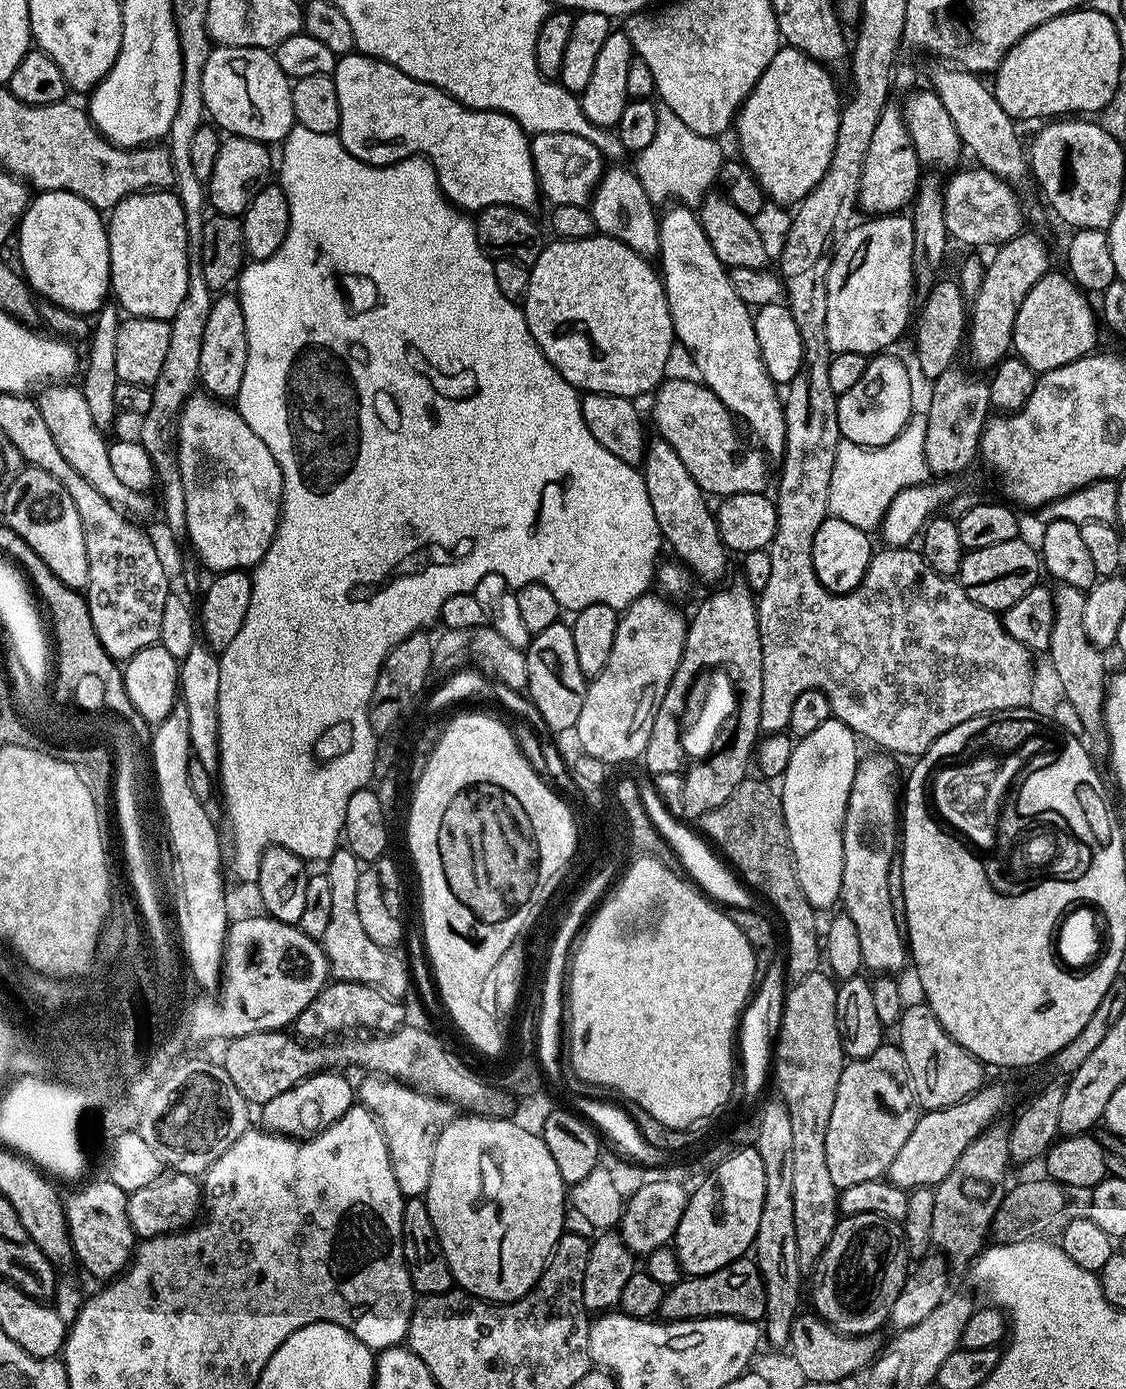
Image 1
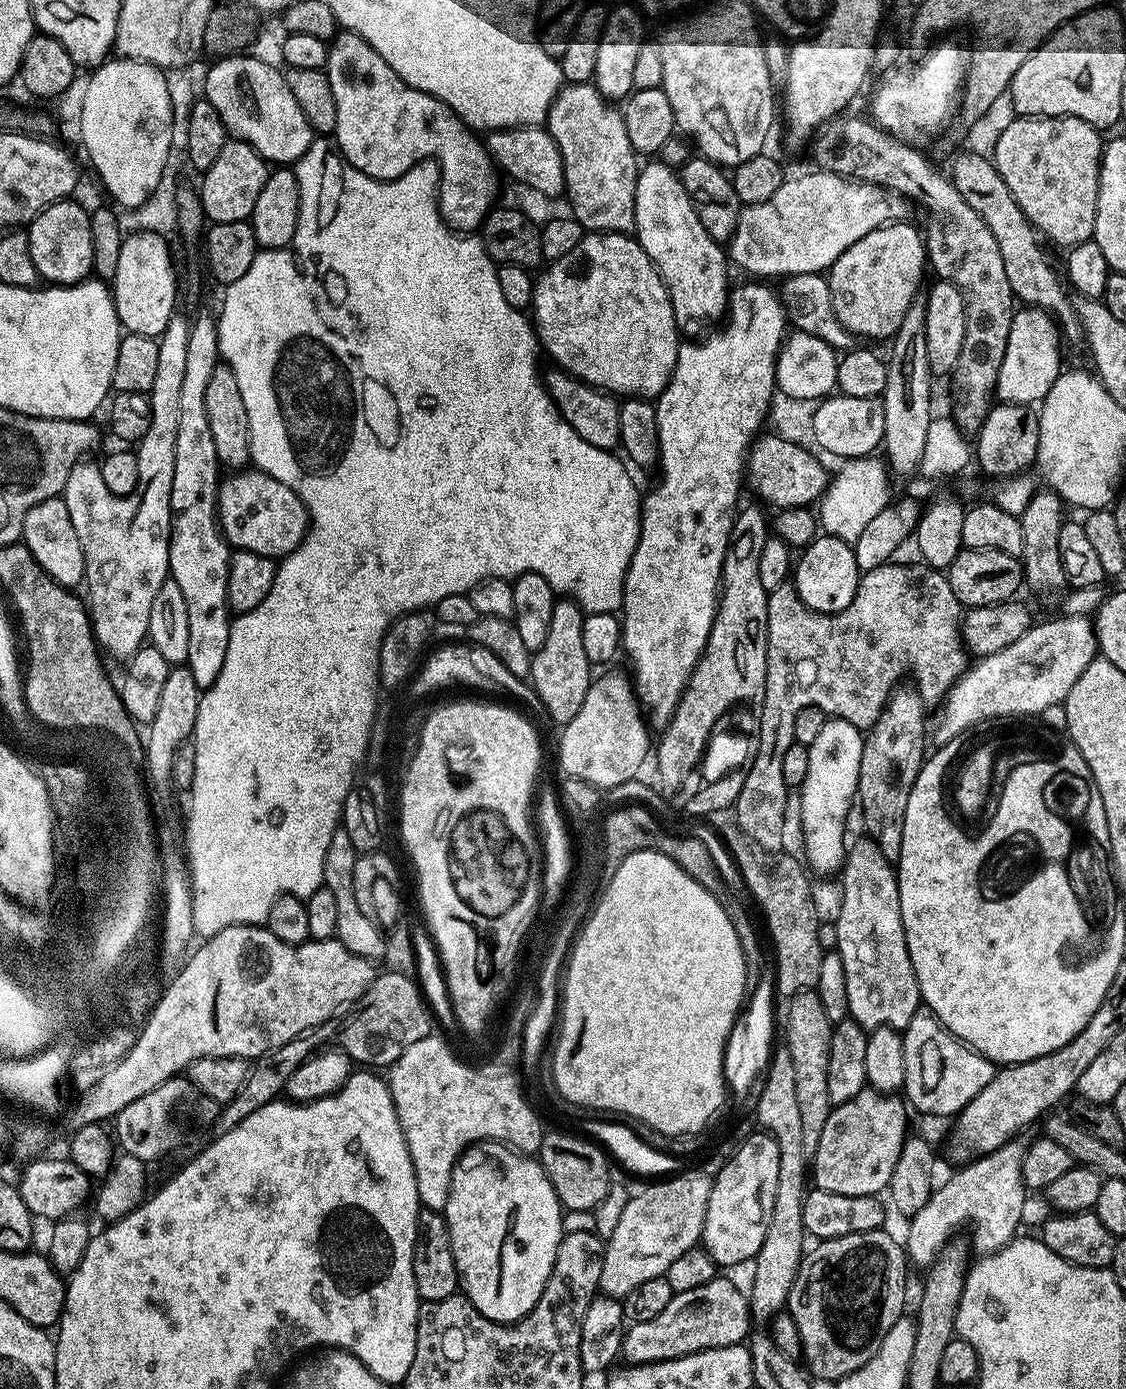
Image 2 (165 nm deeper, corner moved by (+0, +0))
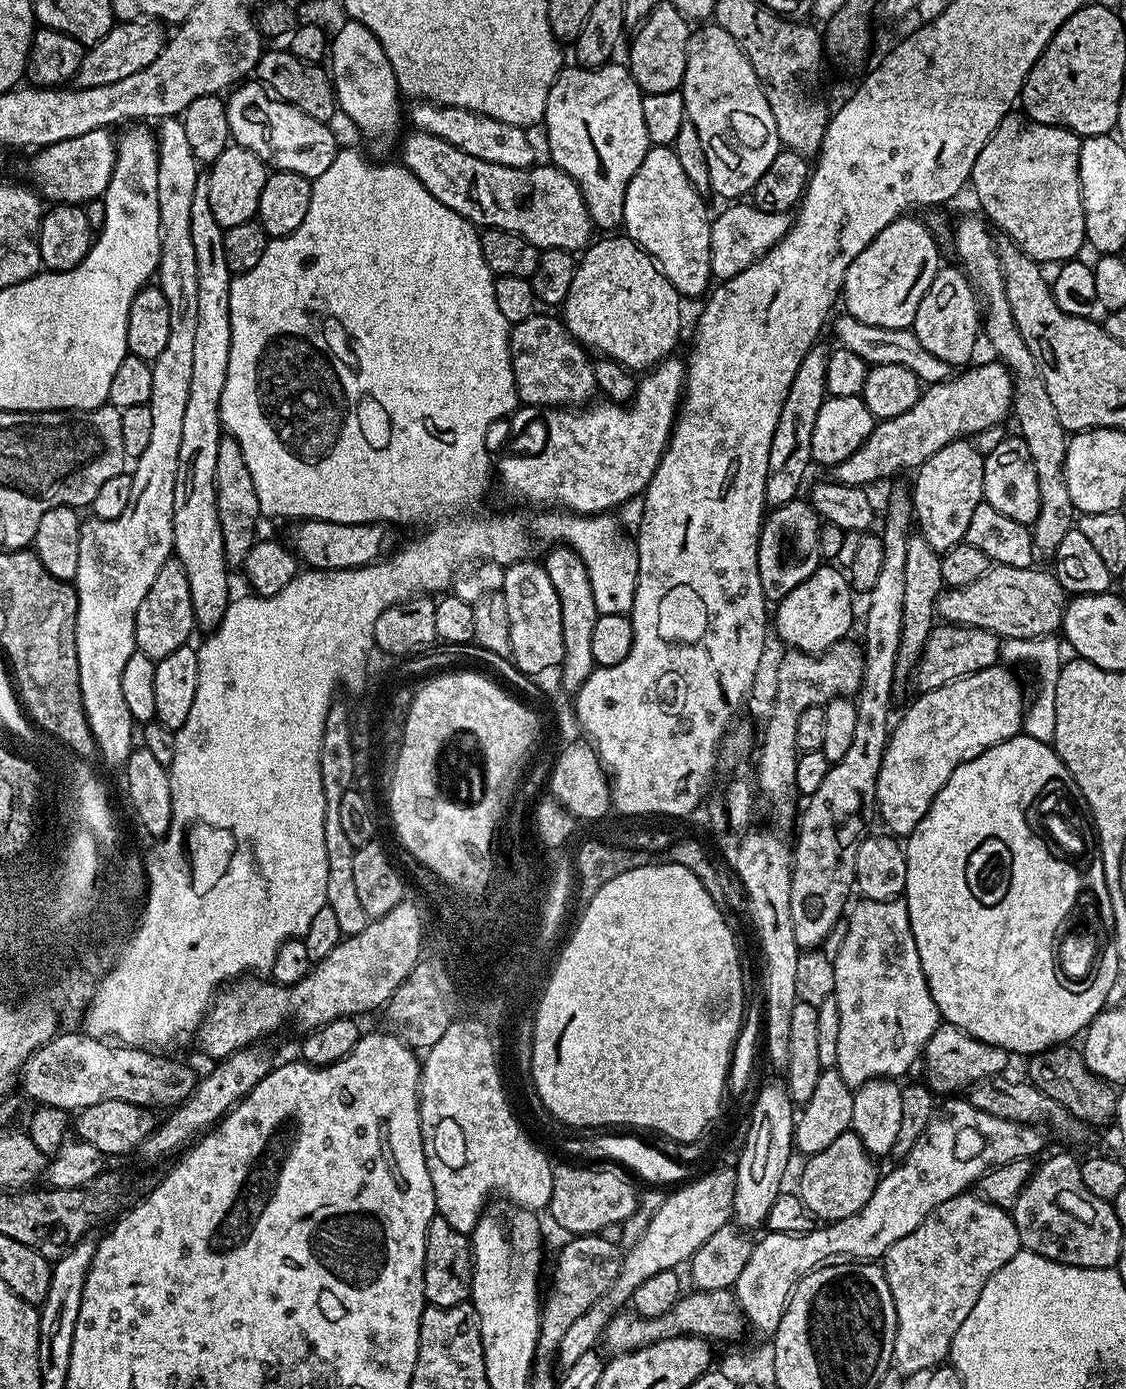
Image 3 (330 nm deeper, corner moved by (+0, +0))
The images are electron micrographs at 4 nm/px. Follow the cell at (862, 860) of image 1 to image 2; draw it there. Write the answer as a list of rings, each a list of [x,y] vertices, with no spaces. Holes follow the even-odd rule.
[[[863,838],[853,848],[847,849],[840,884],[844,893],[840,896],[840,913],[836,916],[835,951],[842,958],[846,969],[846,998],[848,1015],[865,1030],[894,1028],[902,1030],[922,1007],[918,982],[914,978],[914,966],[906,950],[906,934],[902,926],[902,910],[894,864],[883,857],[882,850],[872,838]]]

